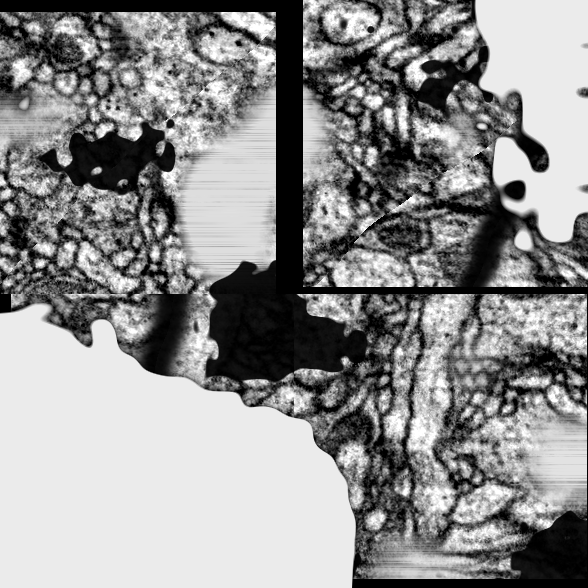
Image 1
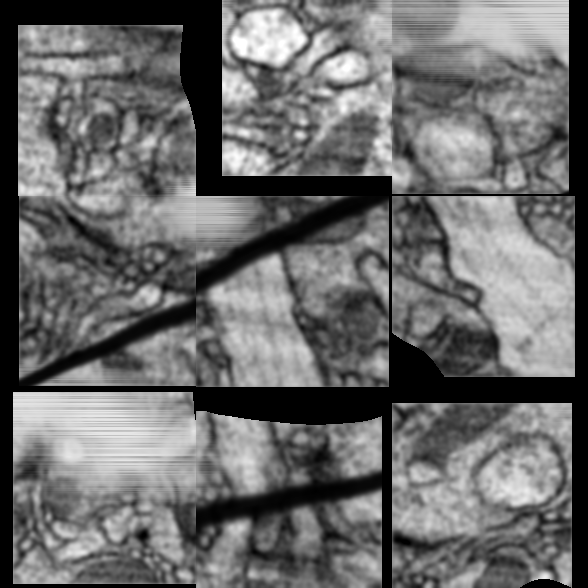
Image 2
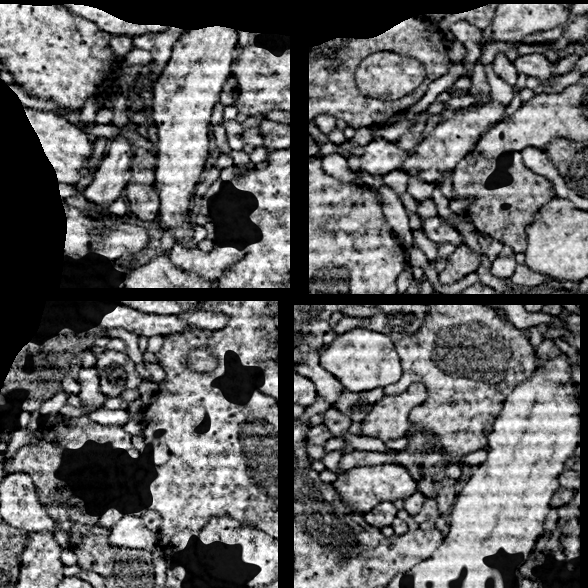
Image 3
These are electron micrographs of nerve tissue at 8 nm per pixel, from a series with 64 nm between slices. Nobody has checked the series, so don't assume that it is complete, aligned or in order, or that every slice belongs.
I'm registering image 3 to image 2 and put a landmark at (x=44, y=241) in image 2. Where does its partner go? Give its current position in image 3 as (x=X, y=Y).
(x=439, y=128)

